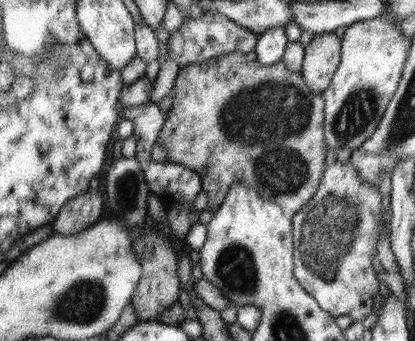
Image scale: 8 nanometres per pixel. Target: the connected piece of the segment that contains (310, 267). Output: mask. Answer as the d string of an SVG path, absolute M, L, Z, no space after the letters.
M336 161L331 166L326 166L325 173L322 175L321 185L318 187L317 193L314 197L302 207L294 217L294 236L295 236L295 275L297 276L298 283L310 293L311 298L318 301L323 309L331 313L331 316L337 318L339 315L348 315L354 321L362 321L373 309L373 297L379 293L379 277L375 277L375 269L373 269L373 255L376 255L375 243L379 239L379 225L383 225L381 221L381 195L377 189L377 183L368 183L358 179L358 171L354 169L352 161L345 164Z

